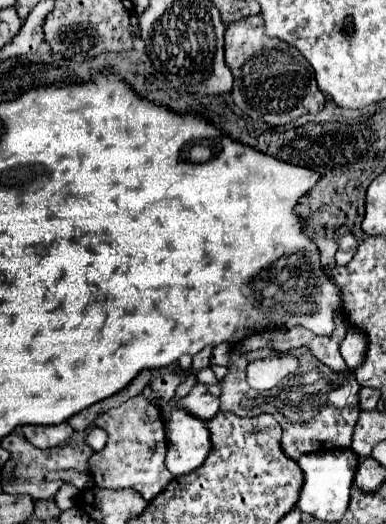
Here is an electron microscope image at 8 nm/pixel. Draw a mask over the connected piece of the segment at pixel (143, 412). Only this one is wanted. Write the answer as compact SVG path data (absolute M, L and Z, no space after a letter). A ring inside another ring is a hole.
M137 395L127 403L103 413L103 417L95 421L95 425L109 433L105 449L89 459L89 475L93 477L93 483L97 487L135 489L143 499L151 501L165 489L165 485L169 485L173 475L165 467L165 425L161 419L161 409L155 403L147 401L143 395Z

